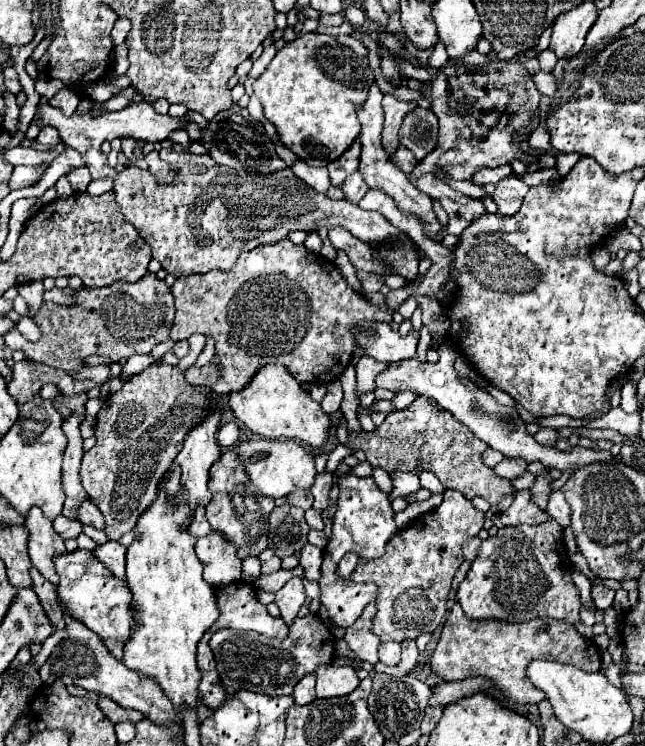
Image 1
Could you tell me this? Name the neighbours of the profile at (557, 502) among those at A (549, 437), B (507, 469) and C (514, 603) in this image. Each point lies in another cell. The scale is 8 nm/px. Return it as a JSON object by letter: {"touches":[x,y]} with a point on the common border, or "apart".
{"A":"apart","B":"apart","C":{"touches":[557,524]}}

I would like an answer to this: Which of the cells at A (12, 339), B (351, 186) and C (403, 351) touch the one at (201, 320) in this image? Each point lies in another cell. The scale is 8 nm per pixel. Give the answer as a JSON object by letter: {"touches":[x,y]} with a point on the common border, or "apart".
{"A":{"touches":[174,311]},"B":{"touches":[363,195]},"C":{"touches":[362,323]}}

